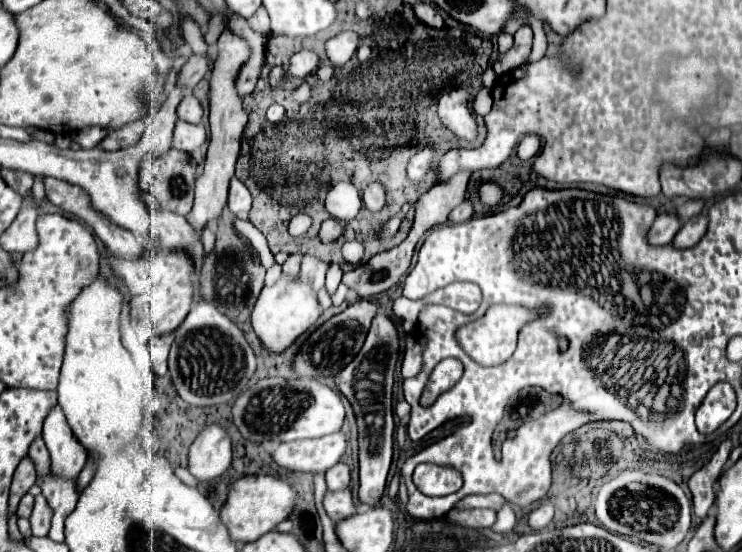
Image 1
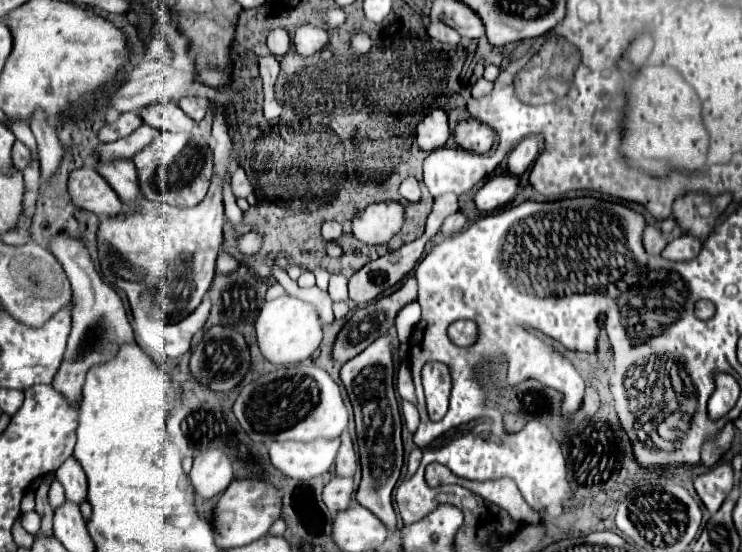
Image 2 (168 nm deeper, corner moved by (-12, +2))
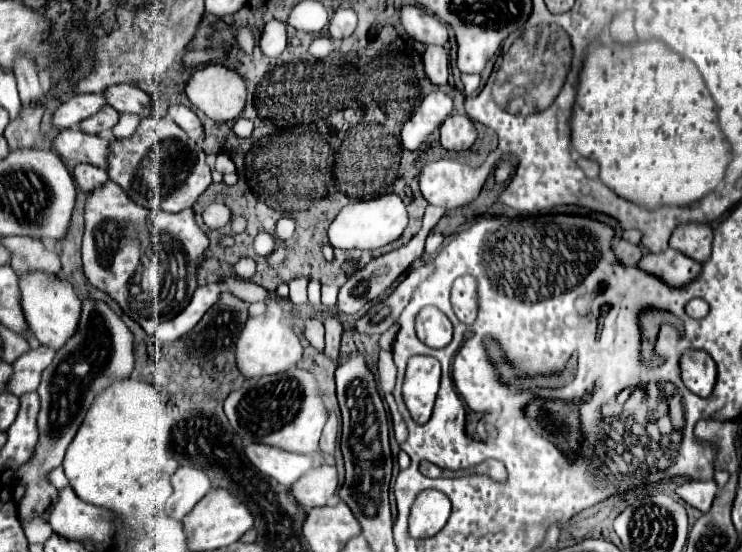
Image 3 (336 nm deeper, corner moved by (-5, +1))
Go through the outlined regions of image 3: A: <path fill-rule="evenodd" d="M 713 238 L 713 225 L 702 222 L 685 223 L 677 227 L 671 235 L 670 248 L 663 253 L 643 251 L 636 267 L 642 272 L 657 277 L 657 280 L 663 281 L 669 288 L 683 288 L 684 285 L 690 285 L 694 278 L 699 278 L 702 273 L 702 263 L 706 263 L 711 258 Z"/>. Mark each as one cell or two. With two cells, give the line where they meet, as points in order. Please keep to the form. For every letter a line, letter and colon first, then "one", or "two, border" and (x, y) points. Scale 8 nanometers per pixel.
A: two, border (670, 248), (675, 248), (701, 263)

